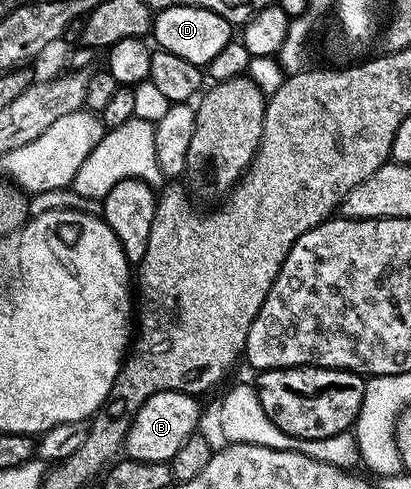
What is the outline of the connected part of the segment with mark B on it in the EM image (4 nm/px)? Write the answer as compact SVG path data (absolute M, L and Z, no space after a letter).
M163 390L152 394L150 400L146 400L146 404L142 404L142 408L138 408L138 412L132 418L128 435L124 441L123 453L129 458L143 462L171 463L178 448L182 448L182 444L186 444L190 435L197 433L199 426L196 425L200 422L200 406L196 402L199 401L193 395L183 394L181 390Z

